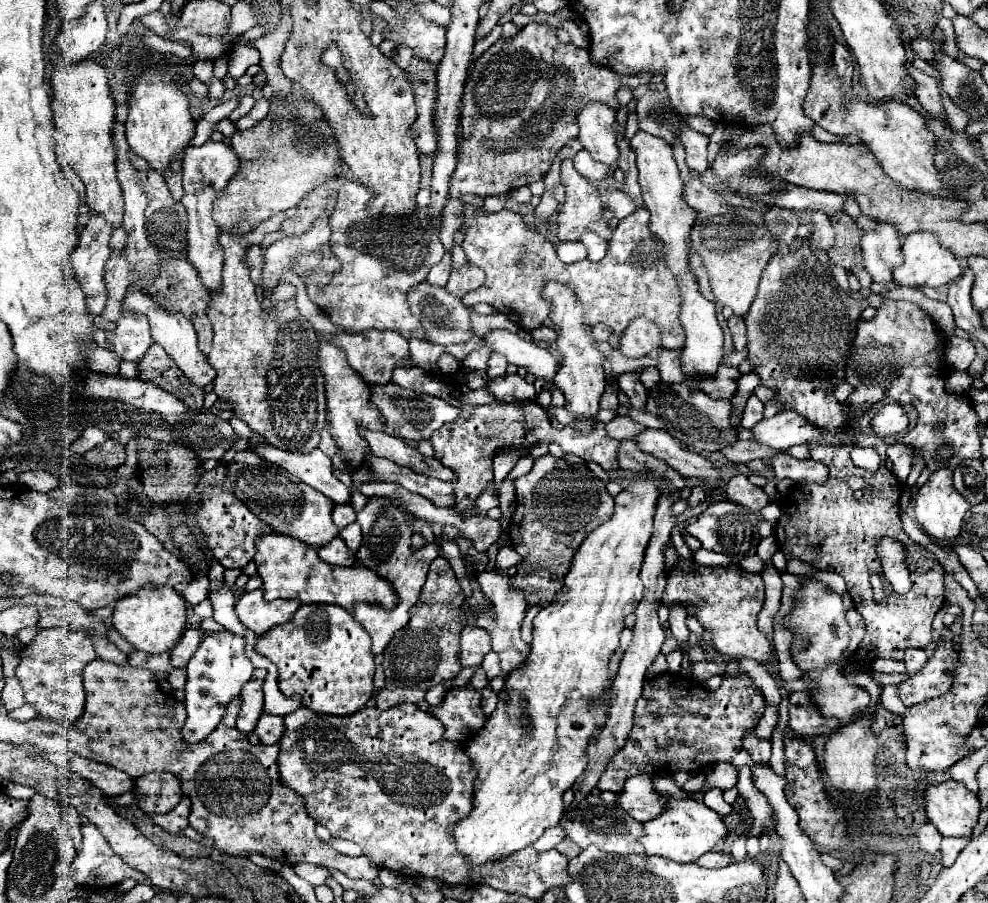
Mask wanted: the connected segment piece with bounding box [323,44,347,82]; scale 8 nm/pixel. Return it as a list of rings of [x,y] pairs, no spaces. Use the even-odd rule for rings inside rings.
[[[331,44],[331,48],[327,48],[327,52],[323,54],[323,62],[331,68],[335,68],[335,72],[339,74],[339,78],[343,78],[343,82],[347,82],[347,72],[343,68],[343,56],[339,52],[339,48],[335,44]]]

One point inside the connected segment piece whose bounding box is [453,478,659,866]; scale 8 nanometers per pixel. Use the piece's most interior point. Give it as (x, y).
(563, 687)

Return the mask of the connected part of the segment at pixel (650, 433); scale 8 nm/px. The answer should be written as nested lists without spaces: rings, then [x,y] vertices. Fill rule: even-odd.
[[[647,428],[647,430],[639,432],[633,440],[639,446],[639,450],[665,460],[681,476],[703,478],[707,490],[719,488],[719,484],[717,484],[719,472],[711,466],[711,462],[707,462],[705,458],[701,458],[699,454],[695,454],[691,450],[681,448],[681,444],[675,442],[675,438],[669,432]]]

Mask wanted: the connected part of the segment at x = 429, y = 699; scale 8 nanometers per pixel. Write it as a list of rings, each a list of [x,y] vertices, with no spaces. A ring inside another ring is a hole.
[[[441,684],[433,686],[433,688],[430,688],[427,691],[425,695],[425,701],[431,706],[436,706],[443,701],[446,692],[447,689]]]

